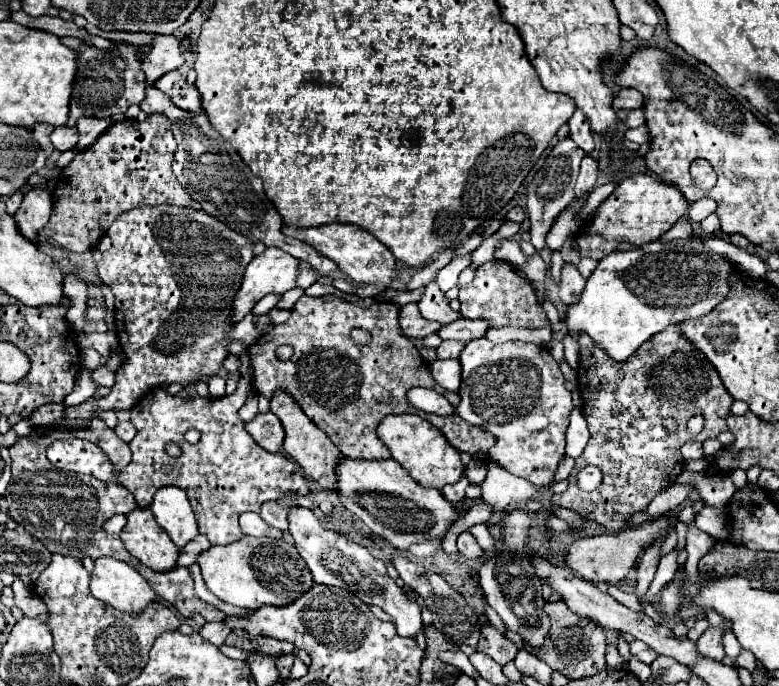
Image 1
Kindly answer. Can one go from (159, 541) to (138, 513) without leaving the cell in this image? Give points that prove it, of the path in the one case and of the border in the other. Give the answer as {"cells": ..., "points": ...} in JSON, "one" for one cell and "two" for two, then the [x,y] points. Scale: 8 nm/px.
{"cells":"one","points":[[144,529]]}

